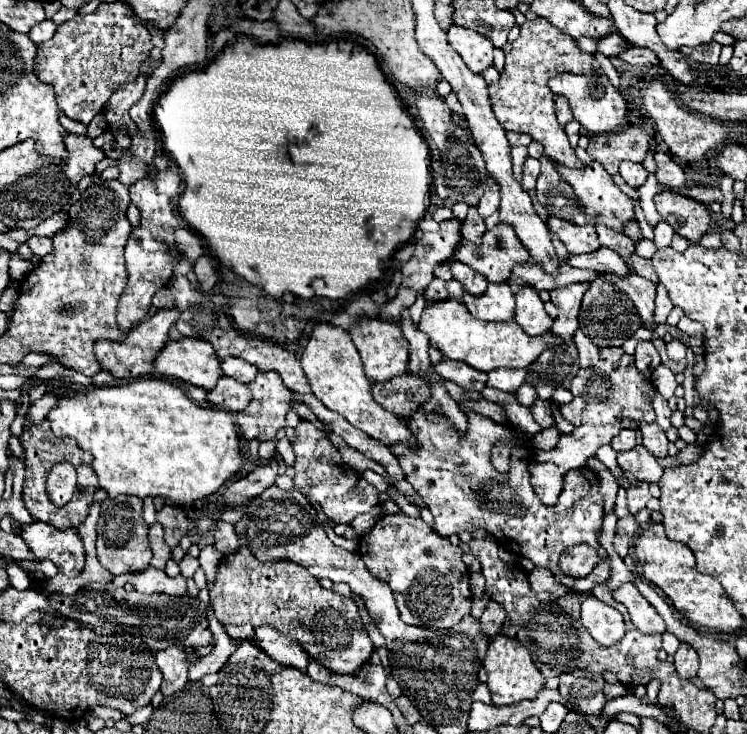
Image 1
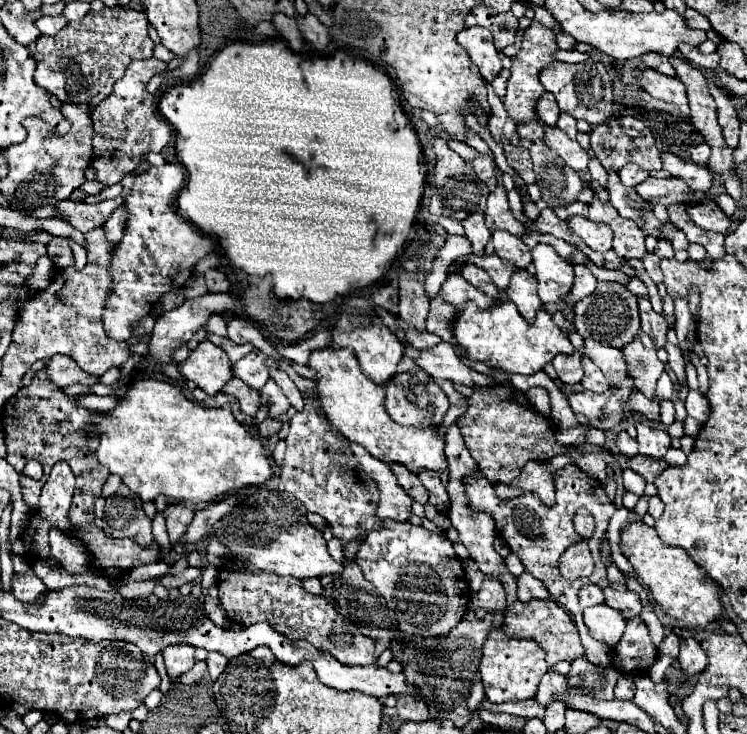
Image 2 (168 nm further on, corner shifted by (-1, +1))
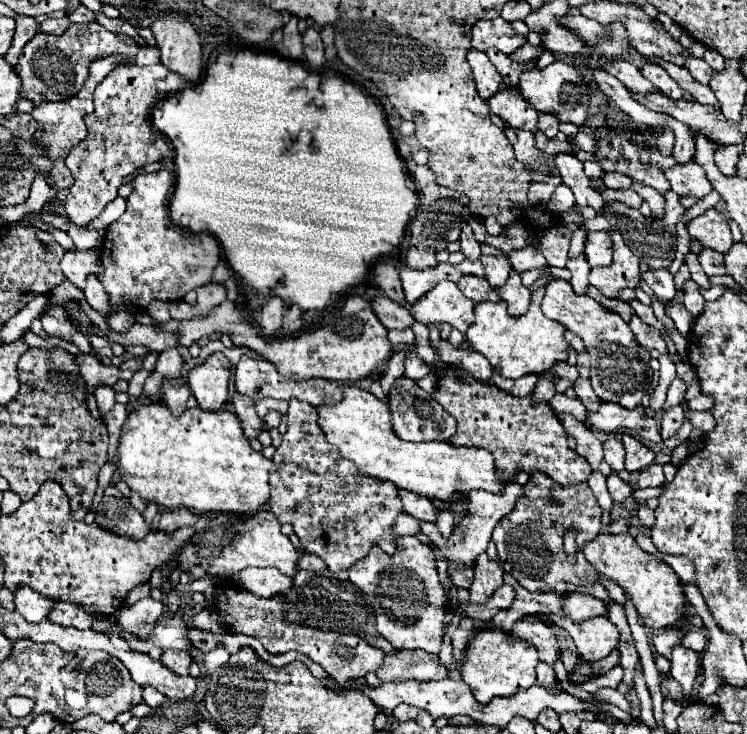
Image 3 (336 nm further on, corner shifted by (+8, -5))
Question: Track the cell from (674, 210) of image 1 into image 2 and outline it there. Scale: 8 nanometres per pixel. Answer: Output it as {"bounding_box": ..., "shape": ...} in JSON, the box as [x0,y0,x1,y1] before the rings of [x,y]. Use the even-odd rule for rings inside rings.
{"bounding_box":[686,200,730,234],"shape":[[[704,200],[702,204],[688,206],[686,210],[688,210],[688,216],[704,230],[726,234],[730,228],[728,216],[720,210],[720,206],[714,200]]]}

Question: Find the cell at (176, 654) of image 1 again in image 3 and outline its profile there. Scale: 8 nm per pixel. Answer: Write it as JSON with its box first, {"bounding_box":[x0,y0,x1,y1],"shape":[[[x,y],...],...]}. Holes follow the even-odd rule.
{"bounding_box":[161,652,193,676],"shape":[[[163,652],[163,656],[161,656],[161,664],[179,676],[189,674],[191,660],[193,660],[193,656],[189,656],[189,652]]]}

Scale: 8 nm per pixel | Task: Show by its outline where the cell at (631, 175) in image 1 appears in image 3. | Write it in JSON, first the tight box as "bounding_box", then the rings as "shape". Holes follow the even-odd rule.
{"bounding_box":[603,174,633,190],"shape":[[[603,174],[603,184],[607,188],[613,188],[613,190],[633,188],[633,180],[629,176],[625,176],[625,174]]]}

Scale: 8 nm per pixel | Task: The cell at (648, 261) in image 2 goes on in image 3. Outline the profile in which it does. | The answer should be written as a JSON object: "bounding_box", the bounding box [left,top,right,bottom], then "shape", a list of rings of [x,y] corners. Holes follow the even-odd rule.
{"bounding_box":[641,268,677,298],"shape":[[[649,268],[647,272],[641,272],[641,282],[649,284],[655,296],[659,298],[673,298],[677,292],[673,284],[673,276],[667,269],[651,270]]]}

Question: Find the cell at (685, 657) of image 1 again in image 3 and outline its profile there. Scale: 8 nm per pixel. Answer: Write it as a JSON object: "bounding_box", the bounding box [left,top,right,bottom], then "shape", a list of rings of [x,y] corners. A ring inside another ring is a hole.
{"bounding_box":[671,646,701,698],"shape":[[[675,646],[673,648],[673,658],[671,658],[671,676],[683,686],[685,698],[691,698],[691,688],[695,682],[695,676],[701,668],[699,654],[685,648],[685,646]]]}

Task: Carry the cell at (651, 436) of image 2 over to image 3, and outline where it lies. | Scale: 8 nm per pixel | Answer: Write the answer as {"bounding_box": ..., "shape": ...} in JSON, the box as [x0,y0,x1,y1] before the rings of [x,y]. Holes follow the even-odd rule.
{"bounding_box":[623,434,655,472],"shape":[[[623,434],[623,444],[627,450],[625,456],[627,472],[639,472],[641,468],[647,468],[655,462],[655,452],[649,446],[641,444],[637,438],[633,438],[631,434]]]}

